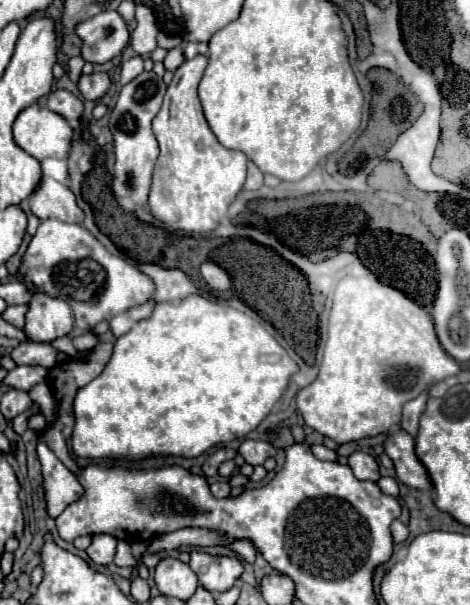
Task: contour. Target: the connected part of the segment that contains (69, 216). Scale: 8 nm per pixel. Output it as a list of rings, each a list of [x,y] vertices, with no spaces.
[[[43,177],[41,185],[29,197],[29,207],[31,213],[41,221],[55,217],[65,223],[83,223],[85,219],[85,213],[77,205],[73,191],[51,177]]]

